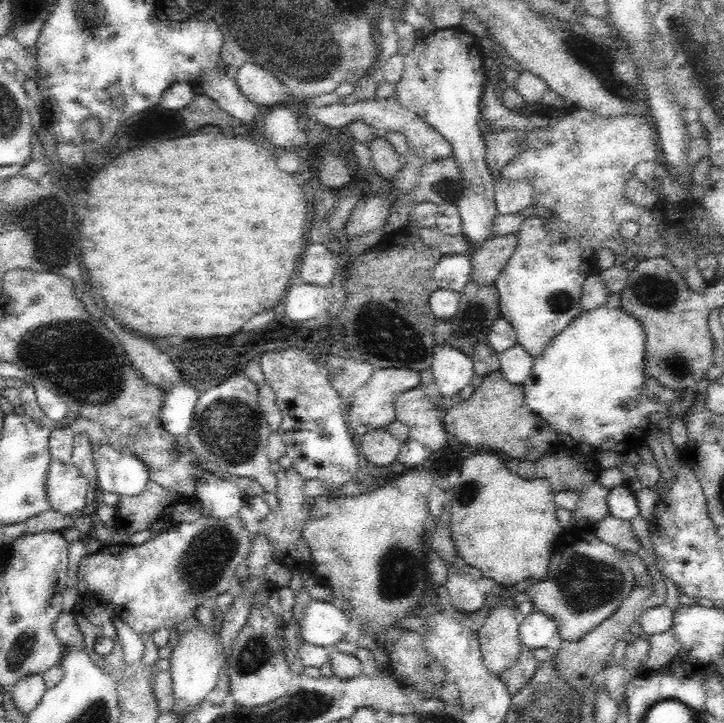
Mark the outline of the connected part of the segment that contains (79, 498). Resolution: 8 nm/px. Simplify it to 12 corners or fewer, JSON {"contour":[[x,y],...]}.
{"contour":[[51,460],[50,508],[75,517],[88,506],[88,479],[72,463]]}

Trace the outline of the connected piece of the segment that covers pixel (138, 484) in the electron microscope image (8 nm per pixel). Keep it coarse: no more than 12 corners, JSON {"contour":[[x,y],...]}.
{"contour":[[107,441],[93,454],[97,486],[140,494],[149,470]]}

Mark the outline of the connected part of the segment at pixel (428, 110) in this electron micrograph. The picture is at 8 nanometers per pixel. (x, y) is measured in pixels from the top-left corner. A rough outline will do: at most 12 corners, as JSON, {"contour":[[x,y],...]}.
{"contour":[[464,29],[404,55],[396,99],[452,145],[472,248],[499,216],[478,128],[484,51]]}

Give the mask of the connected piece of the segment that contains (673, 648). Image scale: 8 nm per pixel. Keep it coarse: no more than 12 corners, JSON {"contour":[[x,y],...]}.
{"contour":[[672,626],[648,637],[650,656],[642,670],[660,670],[680,656]]}

